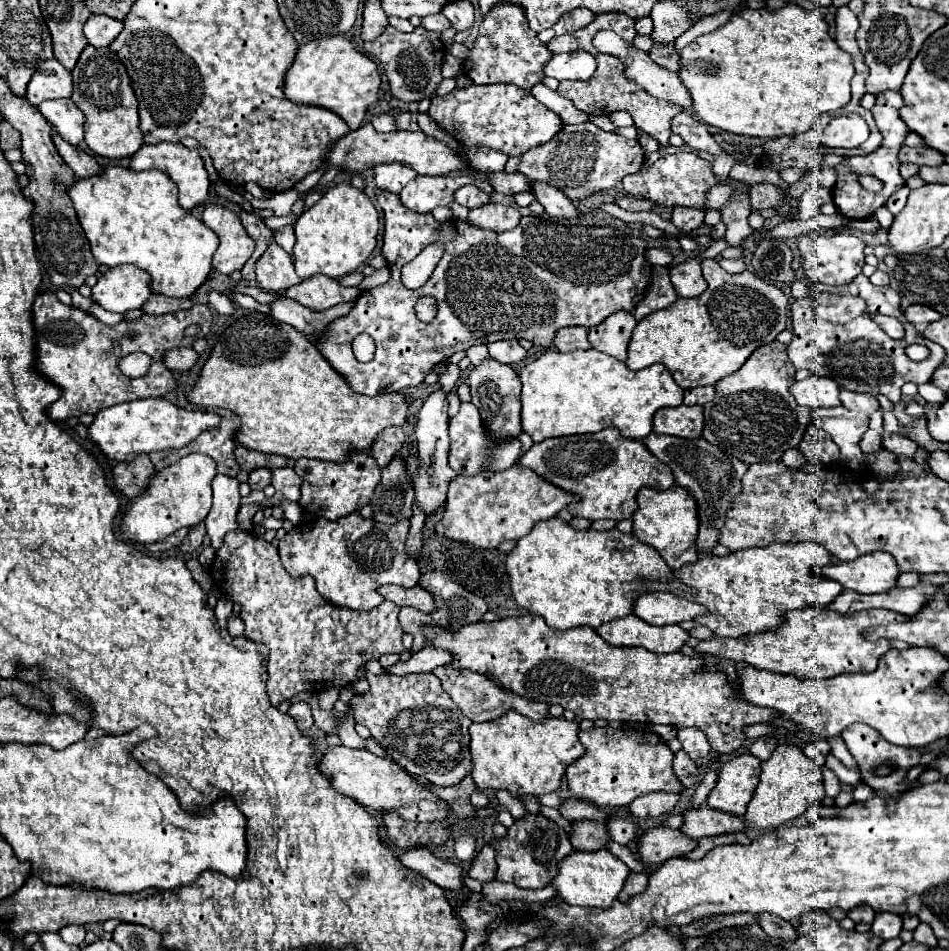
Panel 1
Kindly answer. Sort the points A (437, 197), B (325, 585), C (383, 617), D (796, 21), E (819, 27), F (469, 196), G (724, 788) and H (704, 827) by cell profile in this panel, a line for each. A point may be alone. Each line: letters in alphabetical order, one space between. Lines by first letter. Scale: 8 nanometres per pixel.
A
B
C
D E
F
G
H

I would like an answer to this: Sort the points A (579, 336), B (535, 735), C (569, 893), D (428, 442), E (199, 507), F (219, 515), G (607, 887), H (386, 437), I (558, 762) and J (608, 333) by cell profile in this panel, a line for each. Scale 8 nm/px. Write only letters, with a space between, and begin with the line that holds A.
A
B I
C G
D
E
F
H
J

